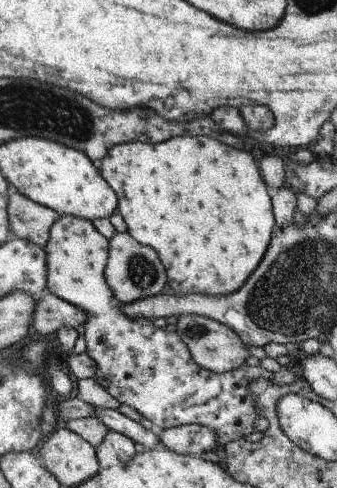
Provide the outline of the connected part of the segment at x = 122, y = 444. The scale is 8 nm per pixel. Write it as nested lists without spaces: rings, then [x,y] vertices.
[[[109,430],[96,452],[101,468],[122,466],[136,454],[135,442],[118,431]]]

